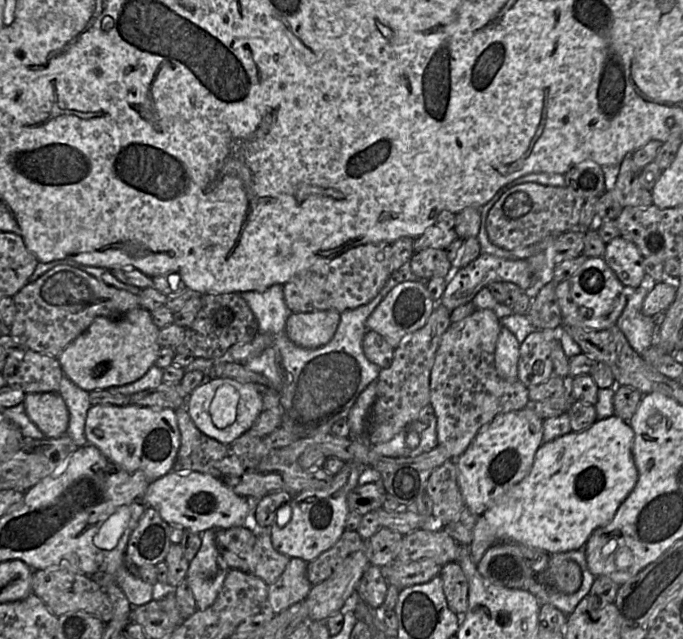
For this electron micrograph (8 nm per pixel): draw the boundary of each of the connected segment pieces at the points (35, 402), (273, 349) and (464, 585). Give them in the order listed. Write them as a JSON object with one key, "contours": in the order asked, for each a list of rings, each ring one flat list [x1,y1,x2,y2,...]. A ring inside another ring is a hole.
{"contours":[[[58,392,26,394,23,400,28,418,45,438,60,438,66,434,69,413]],[[402,267,401,269,399,269,398,271,392,272,390,278,388,279,387,283,385,284,385,286,379,291,379,293,377,294,377,296,372,299,370,302,368,302,367,304,364,304,362,306,359,306,355,309,352,310,347,310,344,312,340,313,340,321,339,321,339,325,337,327,337,330,333,336,333,338,324,346,321,346,319,348,316,349,305,349,302,347,299,347,297,345,295,345,294,343,292,343,290,341,290,339,287,337,286,332,285,332,285,325,286,325,286,321,288,319,288,317,290,316,290,314,292,313,292,311,287,307,285,301,284,301,284,295,283,295,283,284,274,284,270,287,268,287,267,289,263,290,263,291,245,291,245,292,235,292,238,293,248,304,248,306,250,307,250,309,252,310,253,314,256,317,257,323,258,323,258,334,269,334,272,337,272,344,266,348,260,355,250,358,248,360,246,360,244,363,245,367,253,372,259,373,261,375,263,375,264,377,266,377,270,383,270,389,264,394,262,395,262,400,263,400,263,410,272,410,275,413,277,413,278,415,281,416,281,425,280,427,283,427,284,429,286,429,288,432,290,432,291,434,293,434,297,439,301,439,301,438,308,438,308,437,312,437,315,435,319,435,319,434,327,434,330,433,330,428,331,425,338,419,341,418,347,418,353,404,355,403,357,397,360,395,360,393,362,393,362,391,373,381,376,381,378,378,378,375,381,371,381,368,379,366,377,366,376,364,370,362,364,355,363,352,363,348,362,348,362,342,363,342,363,338,364,335,367,331,367,327,366,327,366,321,368,319,368,317,370,316,370,314,374,311,374,309,382,302,382,300,387,296,387,294,398,284,406,282,406,281,415,281,415,282,420,282,423,283,426,286,426,282,429,279,424,279,422,277,419,277,417,275,415,275,410,269,409,267]],[[457,562,445,564,439,573,448,607,456,614,468,607,468,580]]]}

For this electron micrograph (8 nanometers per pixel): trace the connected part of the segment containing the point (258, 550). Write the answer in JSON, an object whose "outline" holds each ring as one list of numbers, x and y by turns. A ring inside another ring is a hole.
{"outline":[[255,527,255,567,251,574,261,578,267,585,273,584,284,572,290,557,274,549,269,527]]}

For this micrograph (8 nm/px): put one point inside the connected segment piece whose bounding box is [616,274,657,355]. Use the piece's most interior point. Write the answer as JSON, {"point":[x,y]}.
{"point":[638,329]}

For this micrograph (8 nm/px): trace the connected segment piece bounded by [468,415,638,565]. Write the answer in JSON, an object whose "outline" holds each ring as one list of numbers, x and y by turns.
{"outline":[[612,415,595,421,585,430,571,431,542,443,528,474,478,517,468,546,473,563,477,565,485,552,498,543,524,544,549,554,584,548,593,532,613,519,620,504,637,483,638,471,632,455,633,441,634,431,628,421]]}

